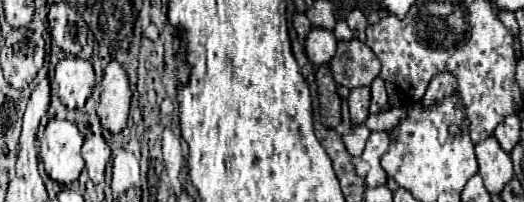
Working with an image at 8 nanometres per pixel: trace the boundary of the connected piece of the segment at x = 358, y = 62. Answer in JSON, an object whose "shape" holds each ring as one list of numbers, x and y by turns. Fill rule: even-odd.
{"shape":[[358,39,338,41,338,51,330,61,334,81,354,89,370,85,380,73,380,61,366,43]]}

